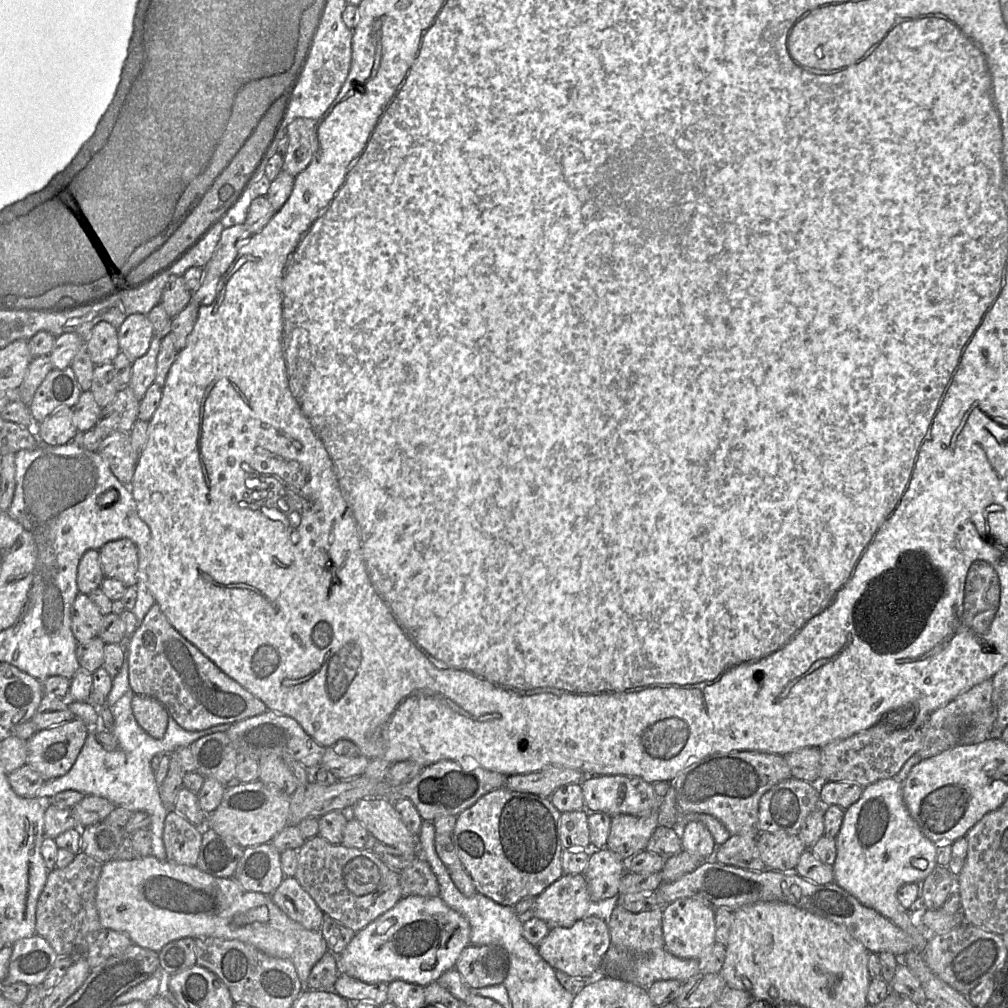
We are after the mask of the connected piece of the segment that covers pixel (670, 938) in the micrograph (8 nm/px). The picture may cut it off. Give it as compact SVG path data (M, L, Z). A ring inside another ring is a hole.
M679 898L664 905L662 916L664 948L680 959L698 959L715 943L715 910L695 898Z

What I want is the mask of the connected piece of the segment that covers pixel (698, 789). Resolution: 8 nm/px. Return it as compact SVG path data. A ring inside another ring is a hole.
M756 751L714 753L681 770L670 781L681 813L710 814L718 819L731 835L757 837L758 808L761 796L776 784L791 777L782 755Z

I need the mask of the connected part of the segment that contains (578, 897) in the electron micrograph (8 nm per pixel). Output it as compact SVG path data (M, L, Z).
M583 873L563 874L535 898L532 915L547 923L549 928L570 927L586 917L592 903L588 885Z

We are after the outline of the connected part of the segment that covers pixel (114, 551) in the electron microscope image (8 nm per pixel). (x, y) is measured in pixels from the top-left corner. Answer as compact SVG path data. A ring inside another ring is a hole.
M128 538L109 541L99 550L100 564L106 577L121 581L126 588L137 583L138 549Z

